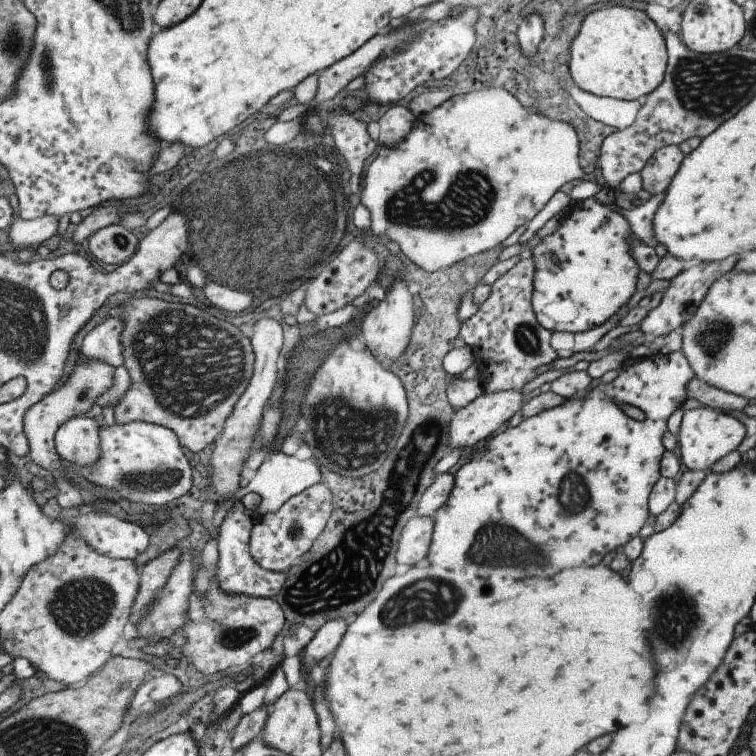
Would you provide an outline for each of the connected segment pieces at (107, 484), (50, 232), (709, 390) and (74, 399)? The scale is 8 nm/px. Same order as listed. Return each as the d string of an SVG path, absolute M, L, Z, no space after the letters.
M132 420L128 424L102 425L100 428L100 458L92 466L76 466L76 474L88 482L106 490L116 492L116 496L128 502L162 506L180 496L184 496L192 488L192 468L176 434L161 425L148 423L146 420Z
M42 216L28 221L18 218L8 232L12 246L16 248L15 253L20 250L36 251L42 242L57 236L58 221L56 216Z
M692 379L687 386L689 400L692 403L720 409L726 412L743 411L748 406L746 397L720 390L700 379Z
M94 358L78 360L72 374L60 388L56 388L50 395L44 396L41 402L36 402L24 412L23 430L29 441L32 461L52 472L56 478L56 486L60 488L66 504L78 507L83 500L87 500L87 496L64 475L64 464L62 464L54 444L56 430L59 430L66 420L86 414L95 405L94 400L100 398L104 392L108 392L112 388L112 384L114 384L114 367L110 364L106 364L104 360L94 360Z

